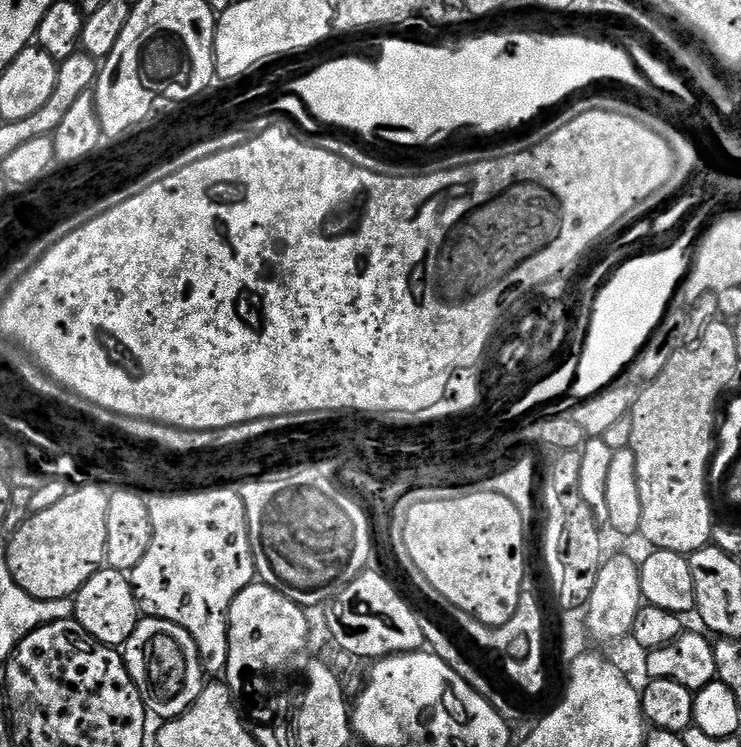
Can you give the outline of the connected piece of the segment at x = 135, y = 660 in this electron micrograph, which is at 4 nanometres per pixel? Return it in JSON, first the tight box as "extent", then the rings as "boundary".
{"extent":[122,616,206,721],"boundary":[[[144,616],[137,624],[134,634],[130,634],[130,638],[122,645],[122,655],[130,678],[138,686],[140,697],[144,700],[144,707],[153,717],[160,716],[161,721],[174,720],[185,710],[191,708],[204,688],[206,673],[200,664],[198,646],[194,642],[194,638],[190,638],[190,634],[174,622]]]}

